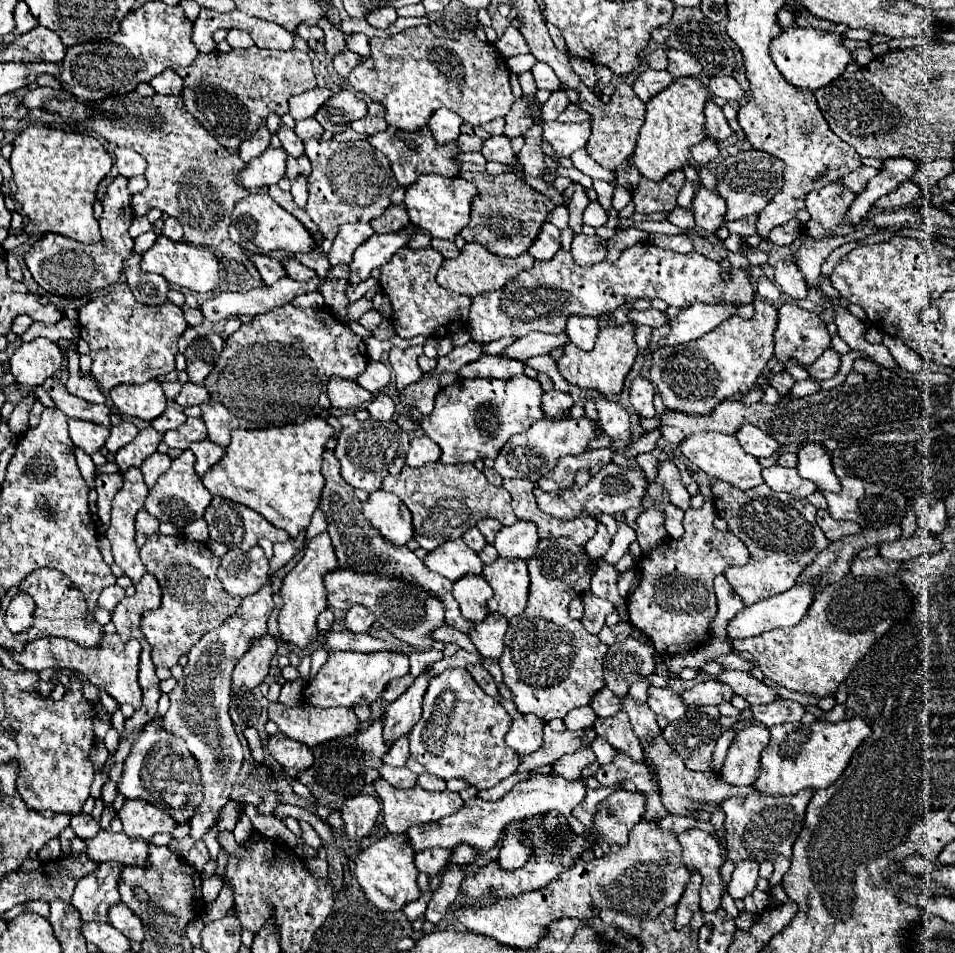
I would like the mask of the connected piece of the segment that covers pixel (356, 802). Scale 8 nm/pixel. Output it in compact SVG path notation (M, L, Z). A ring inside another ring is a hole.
M358 794L354 798L348 798L340 810L340 816L344 820L342 828L344 838L358 840L370 836L378 814L380 814L380 804L374 796Z

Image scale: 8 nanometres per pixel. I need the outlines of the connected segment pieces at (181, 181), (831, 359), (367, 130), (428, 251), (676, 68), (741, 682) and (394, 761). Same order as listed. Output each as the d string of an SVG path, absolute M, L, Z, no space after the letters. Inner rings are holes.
M128 92L90 104L100 106L100 110L106 112L72 124L82 126L88 132L94 130L116 146L134 148L148 162L144 172L148 188L132 196L134 216L145 216L148 209L158 208L182 224L184 238L190 244L204 248L212 246L214 252L222 252L224 256L248 266L250 258L246 250L234 244L228 234L234 204L250 196L250 192L240 184L244 162L220 148L220 144L196 122L196 118L182 108L182 98L160 94L146 98L138 92Z
M828 348L812 366L806 368L808 374L816 380L826 380L826 378L834 378L840 370L840 354L832 348Z
M372 100L370 106L368 106L368 114L364 118L360 118L360 120L354 120L350 126L358 134L370 134L372 136L376 132L382 132L388 126L384 116L386 116L384 106L380 102L376 102L376 100Z
M404 246L402 252L396 252L388 264L380 268L380 288L390 298L392 304L392 324L400 338L414 338L418 334L430 334L430 336L452 336L460 328L454 328L454 324L464 326L466 324L466 312L472 304L468 296L462 296L458 292L446 290L436 282L436 272L440 270L444 258L434 252L434 248L420 248L412 250L410 246Z
M666 50L668 54L668 72L674 76L674 78L680 78L680 76L698 76L702 72L702 66L686 52L682 50Z
M724 670L722 674L716 676L716 680L722 680L726 684L732 686L732 690L736 694L740 694L742 698L746 698L746 702L750 706L754 704L770 704L774 700L778 700L778 692L770 686L766 686L764 682L756 680L754 676L750 676L748 672L738 672L738 670Z
M404 734L404 736L400 736L394 744L392 744L392 748L390 748L390 752L386 754L386 758L384 758L384 764L388 764L388 766L404 766L406 764L406 760L408 760L408 756L410 756L410 752L408 752L408 740L410 736L408 734Z

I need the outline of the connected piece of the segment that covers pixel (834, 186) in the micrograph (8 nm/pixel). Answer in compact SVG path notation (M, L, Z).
M832 182L822 190L810 192L806 196L806 210L810 212L812 220L822 224L826 230L830 230L844 220L854 200L856 194L850 192L850 188L846 188L840 182Z

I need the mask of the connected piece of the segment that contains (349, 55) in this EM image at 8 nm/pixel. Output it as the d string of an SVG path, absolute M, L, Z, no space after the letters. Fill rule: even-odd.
M342 50L338 54L334 54L334 68L340 76L348 76L350 70L354 68L354 64L358 62L358 54L356 52L350 52L350 50Z

